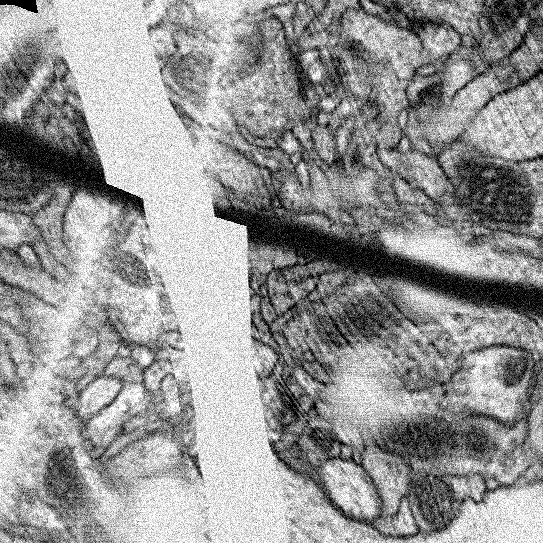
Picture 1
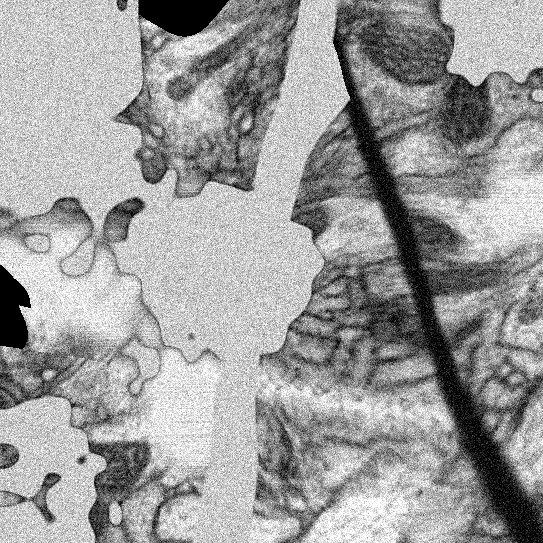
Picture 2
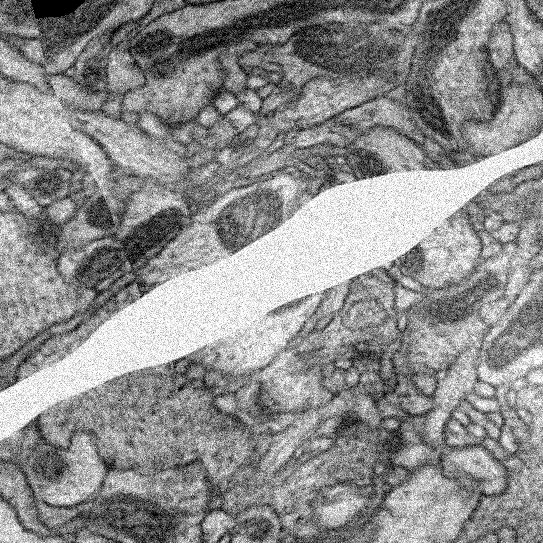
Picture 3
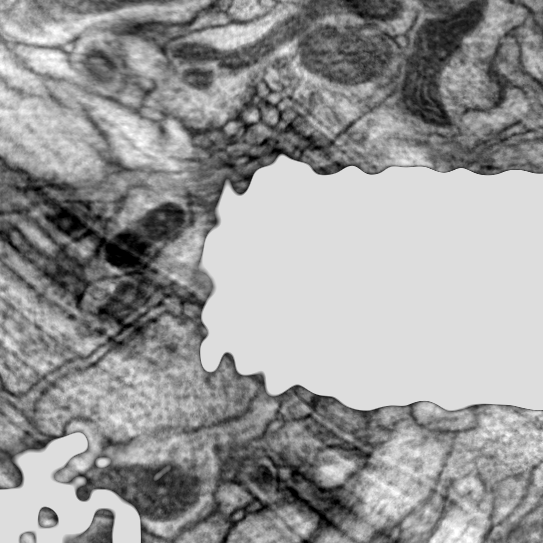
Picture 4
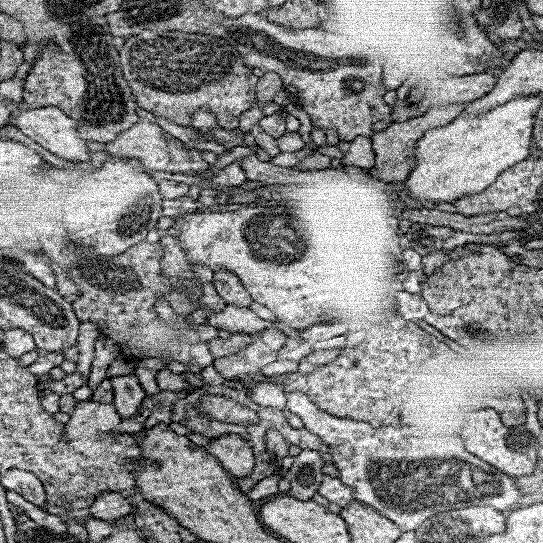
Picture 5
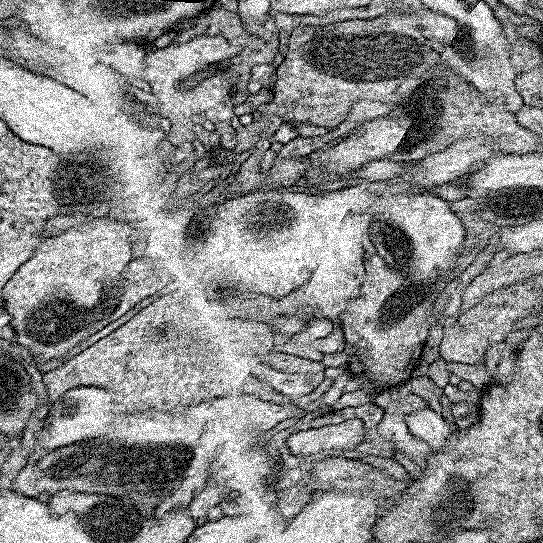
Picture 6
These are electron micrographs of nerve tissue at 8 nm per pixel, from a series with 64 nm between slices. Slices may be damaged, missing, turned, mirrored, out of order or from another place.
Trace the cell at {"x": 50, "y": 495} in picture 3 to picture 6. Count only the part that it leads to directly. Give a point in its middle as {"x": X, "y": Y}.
{"x": 77, "y": 415}

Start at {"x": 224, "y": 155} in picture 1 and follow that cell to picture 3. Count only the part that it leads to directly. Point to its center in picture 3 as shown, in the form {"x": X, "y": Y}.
{"x": 392, "y": 113}

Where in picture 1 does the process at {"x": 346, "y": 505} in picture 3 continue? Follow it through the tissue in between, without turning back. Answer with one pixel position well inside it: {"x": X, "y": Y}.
{"x": 139, "y": 459}

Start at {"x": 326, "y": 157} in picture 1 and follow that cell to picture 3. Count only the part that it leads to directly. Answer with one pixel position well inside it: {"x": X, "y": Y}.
{"x": 248, "y": 98}

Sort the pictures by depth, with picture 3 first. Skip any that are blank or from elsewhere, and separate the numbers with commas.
3, 4, 5, 2, 6, 1

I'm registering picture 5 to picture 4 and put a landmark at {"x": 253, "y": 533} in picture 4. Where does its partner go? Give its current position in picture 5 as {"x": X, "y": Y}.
{"x": 320, "y": 525}

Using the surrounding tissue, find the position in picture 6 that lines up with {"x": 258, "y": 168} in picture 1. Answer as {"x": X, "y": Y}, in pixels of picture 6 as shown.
{"x": 322, "y": 153}

